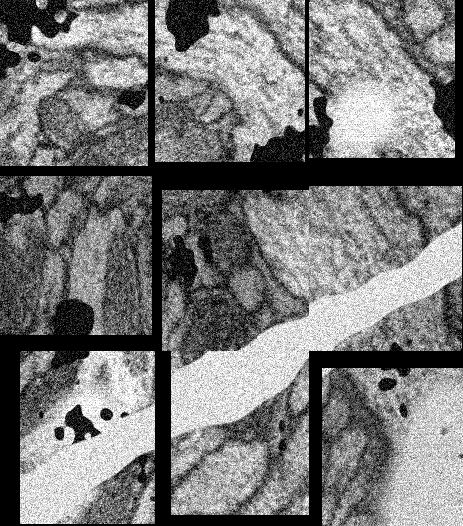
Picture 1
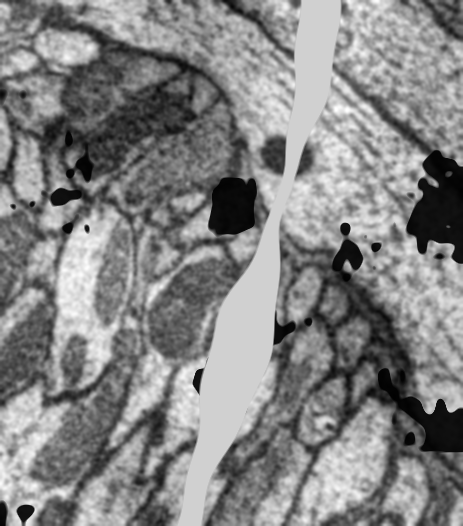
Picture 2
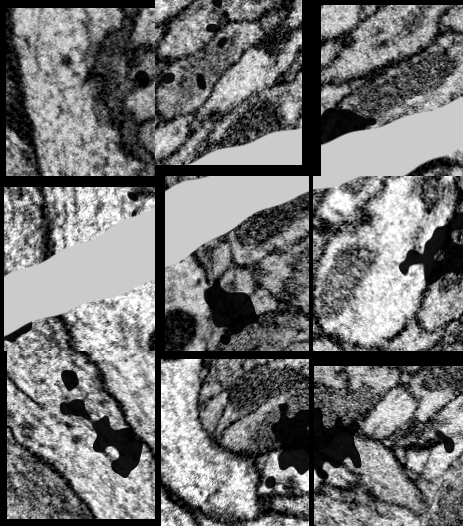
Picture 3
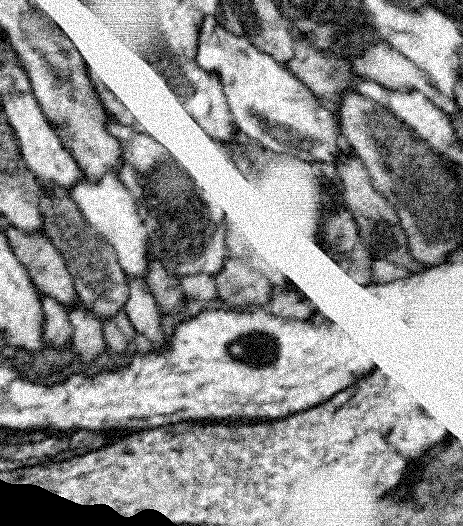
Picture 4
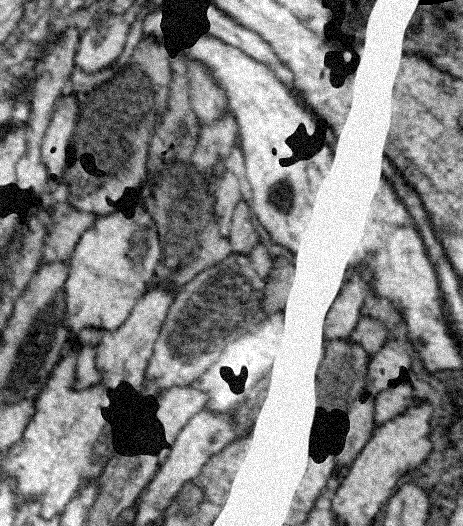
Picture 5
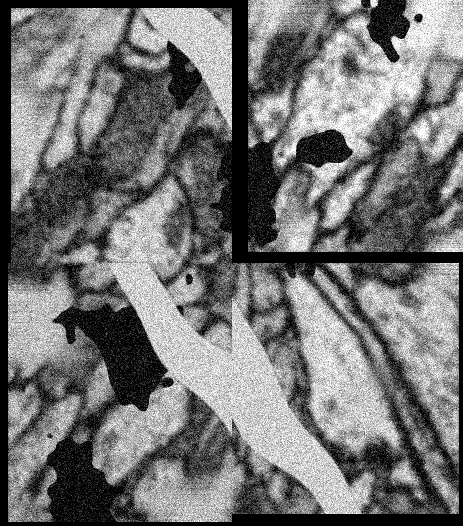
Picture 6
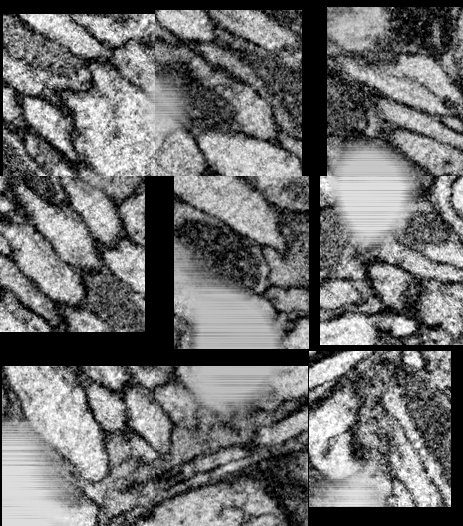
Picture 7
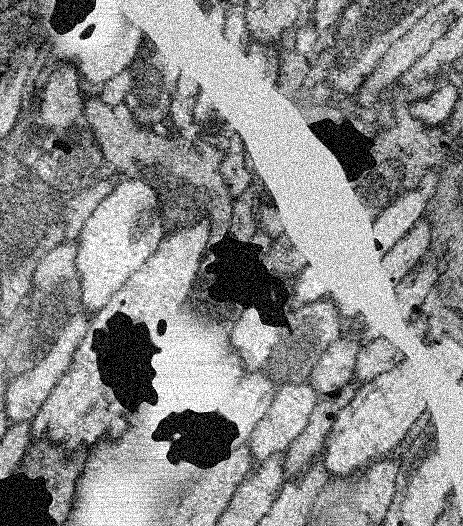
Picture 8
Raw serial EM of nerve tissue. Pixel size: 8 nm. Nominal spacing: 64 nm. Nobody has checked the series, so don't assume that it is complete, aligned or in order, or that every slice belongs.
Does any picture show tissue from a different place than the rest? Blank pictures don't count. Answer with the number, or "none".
none

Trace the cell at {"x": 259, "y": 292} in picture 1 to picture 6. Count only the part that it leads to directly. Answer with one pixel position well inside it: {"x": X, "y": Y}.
{"x": 278, "y": 488}

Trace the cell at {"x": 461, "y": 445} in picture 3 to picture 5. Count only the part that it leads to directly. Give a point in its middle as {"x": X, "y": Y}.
{"x": 0, "y": 112}

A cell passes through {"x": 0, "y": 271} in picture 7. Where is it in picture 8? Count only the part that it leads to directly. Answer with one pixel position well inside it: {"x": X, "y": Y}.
{"x": 311, "y": 441}

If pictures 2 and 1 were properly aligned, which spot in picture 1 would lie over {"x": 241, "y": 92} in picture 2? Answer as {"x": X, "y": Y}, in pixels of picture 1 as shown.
{"x": 248, "y": 104}

